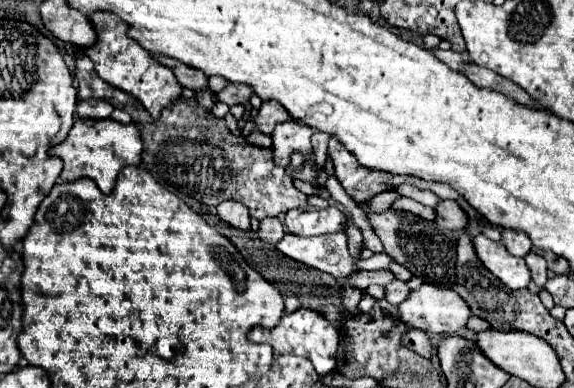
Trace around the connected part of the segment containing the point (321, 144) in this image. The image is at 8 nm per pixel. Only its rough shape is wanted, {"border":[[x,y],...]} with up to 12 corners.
{"border":[[315,131],[313,155],[315,155],[317,173],[327,163],[327,141],[329,135]]}

